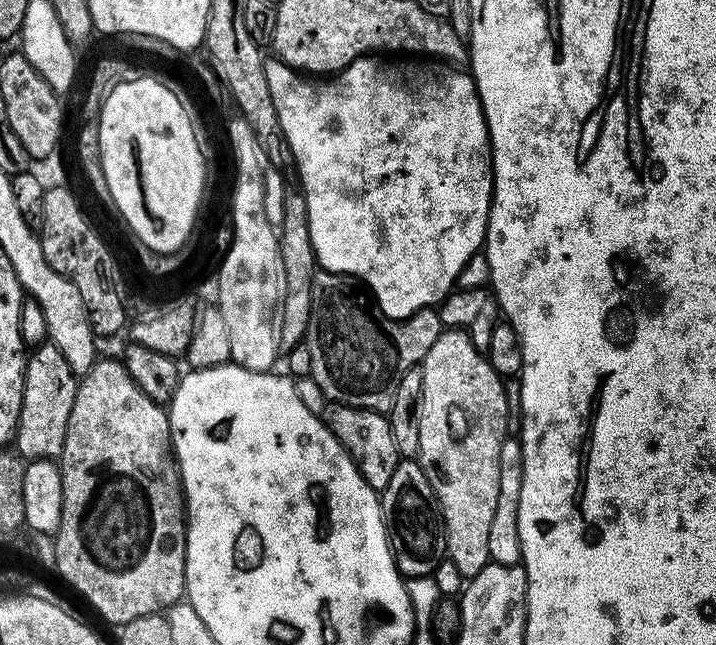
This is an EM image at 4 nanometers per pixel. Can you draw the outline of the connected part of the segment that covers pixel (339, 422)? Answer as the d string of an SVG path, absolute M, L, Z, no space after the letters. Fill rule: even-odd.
M329 403L322 413L322 419L336 436L340 445L348 451L357 470L377 494L383 493L385 486L394 478L394 470L402 459L394 442L391 419L383 412L369 408L355 408L349 404Z

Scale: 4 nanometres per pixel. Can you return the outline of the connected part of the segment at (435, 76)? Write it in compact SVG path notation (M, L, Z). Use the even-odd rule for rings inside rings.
M369 54L360 57L349 66L343 69L339 74L333 75L331 78L324 78L321 84L315 84L315 79L309 78L307 75L301 74L285 64L279 58L265 59L264 69L266 70L266 86L270 86L270 98L276 107L277 118L280 120L281 128L284 131L284 138L288 140L291 148L291 158L294 161L295 171L300 171L300 184L304 194L304 201L308 207L308 217L310 218L310 238L312 245L316 251L317 265L326 272L339 272L345 276L353 277L363 282L370 289L371 295L374 297L377 306L386 313L392 320L406 320L418 310L430 308L439 305L449 292L453 291L454 285L460 279L460 272L466 266L466 262L470 262L472 256L477 255L481 251L482 245L486 240L488 231L488 209L492 203L492 162L490 159L490 141L488 139L488 124L484 120L484 111L480 105L480 95L476 93L476 84L472 80L471 75L467 71L455 72L454 69L448 68L452 66L436 66L440 68L415 68L412 64L387 64L384 58L377 58L375 55Z

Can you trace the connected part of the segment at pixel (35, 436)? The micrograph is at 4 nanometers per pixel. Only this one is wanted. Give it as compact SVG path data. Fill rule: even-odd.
M51 344L39 345L28 359L27 373L24 376L23 406L20 408L20 418L17 424L17 434L14 444L17 444L17 453L27 459L47 459L59 457L64 451L65 434L68 429L70 411L77 396L79 379L77 373L70 370L66 358L62 357L57 347Z

